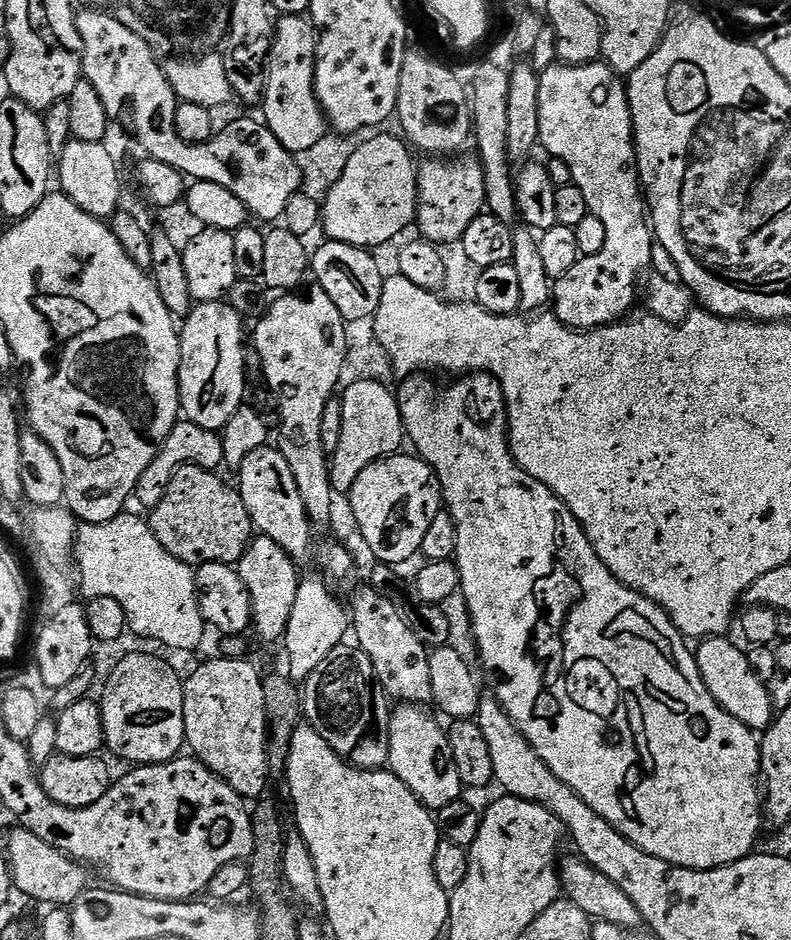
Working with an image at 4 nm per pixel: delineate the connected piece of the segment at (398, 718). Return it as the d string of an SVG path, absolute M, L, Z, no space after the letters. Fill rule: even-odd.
M405 703L397 708L400 709L392 712L390 722L390 754L387 767L429 810L439 810L442 806L461 799L462 785L458 778L458 766L454 766L445 725L443 723L440 725L430 713L423 712L425 710L423 707L413 703Z

